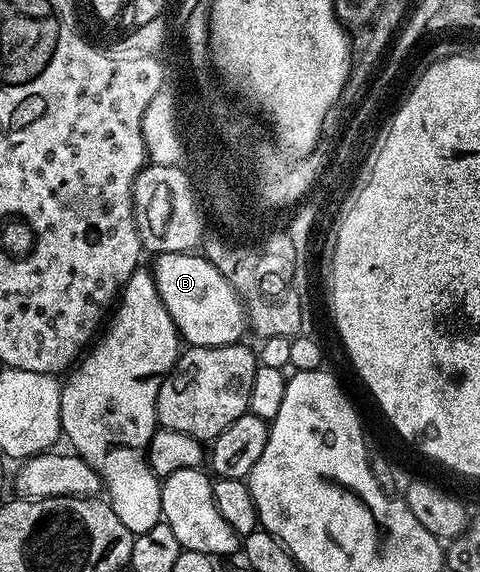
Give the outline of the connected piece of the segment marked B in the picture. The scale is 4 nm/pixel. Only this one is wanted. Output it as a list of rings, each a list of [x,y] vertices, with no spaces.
[[[162,252],[156,260],[155,279],[161,289],[161,297],[186,345],[194,348],[214,348],[238,343],[244,337],[241,335],[247,332],[245,305],[237,291],[232,288],[231,282],[211,262],[205,260],[203,255],[193,252]]]

